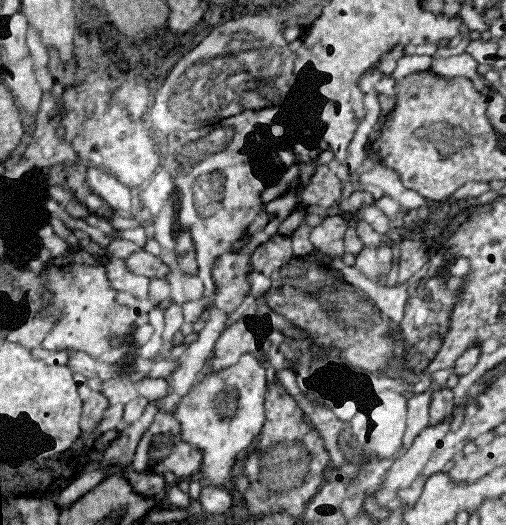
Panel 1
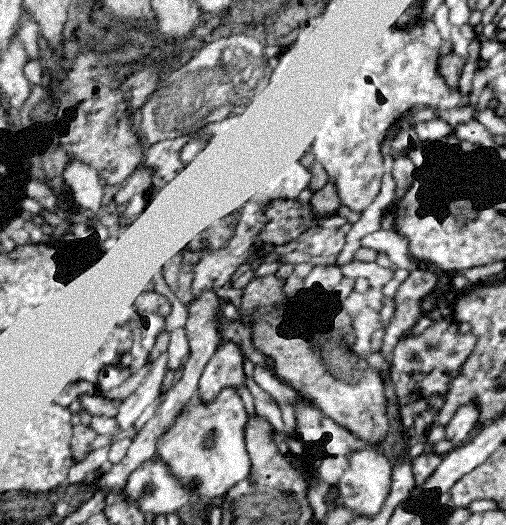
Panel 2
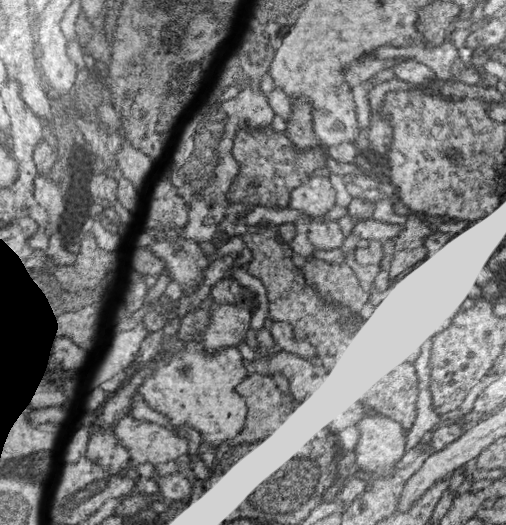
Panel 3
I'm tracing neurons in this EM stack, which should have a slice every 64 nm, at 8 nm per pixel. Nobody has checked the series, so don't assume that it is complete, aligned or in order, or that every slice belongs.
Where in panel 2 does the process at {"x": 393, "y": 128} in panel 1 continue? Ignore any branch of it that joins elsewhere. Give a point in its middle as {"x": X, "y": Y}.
{"x": 458, "y": 214}

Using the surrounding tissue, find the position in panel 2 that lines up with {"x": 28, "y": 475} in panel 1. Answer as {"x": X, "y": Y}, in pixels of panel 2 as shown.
{"x": 16, "y": 508}

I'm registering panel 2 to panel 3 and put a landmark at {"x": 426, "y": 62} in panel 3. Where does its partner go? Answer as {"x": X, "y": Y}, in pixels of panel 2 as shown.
{"x": 445, "y": 118}

